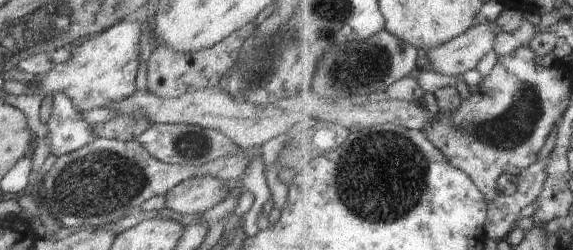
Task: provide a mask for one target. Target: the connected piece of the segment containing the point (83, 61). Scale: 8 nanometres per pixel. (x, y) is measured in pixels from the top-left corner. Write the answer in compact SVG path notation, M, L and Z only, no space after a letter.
M121 21L82 41L76 48L69 48L70 59L55 64L48 74L34 77L34 80L26 85L26 95L54 98L54 94L64 94L79 113L106 108L114 102L122 102L124 98L133 96L136 91L136 72L141 64L138 56L141 56L142 23Z

